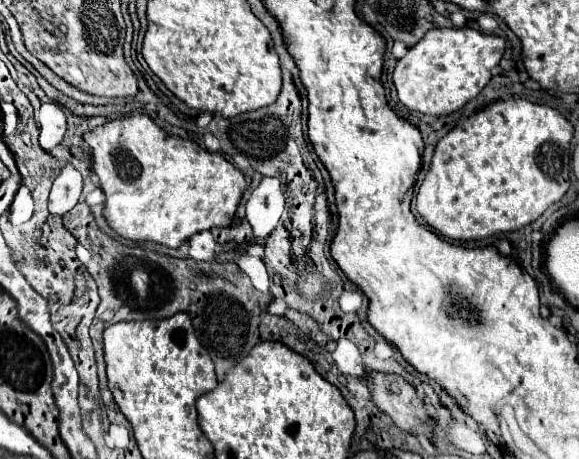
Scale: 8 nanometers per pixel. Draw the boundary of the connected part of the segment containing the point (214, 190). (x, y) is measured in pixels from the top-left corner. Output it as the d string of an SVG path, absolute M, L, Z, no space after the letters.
M147 114L117 118L85 134L93 152L93 172L107 196L105 218L123 238L179 248L195 232L229 228L251 180L221 154L169 136Z

